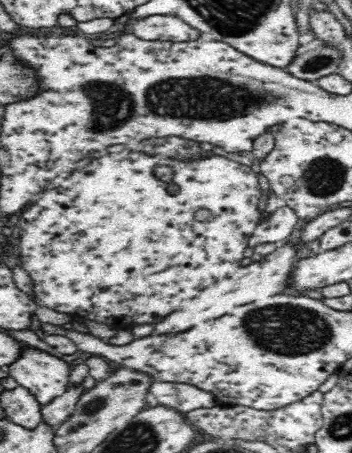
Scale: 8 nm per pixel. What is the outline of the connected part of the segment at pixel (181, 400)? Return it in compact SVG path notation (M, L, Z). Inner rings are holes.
M154 381L149 392L156 397L158 404L176 408L182 413L216 406L212 393L190 384Z

